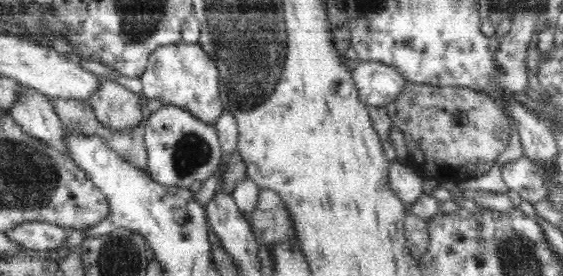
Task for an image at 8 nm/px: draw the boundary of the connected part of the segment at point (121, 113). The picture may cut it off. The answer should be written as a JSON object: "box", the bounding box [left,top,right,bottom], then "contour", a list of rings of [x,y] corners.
{"box":[87,77,143,132],"contour":[[[100,77],[100,88],[87,100],[100,125],[114,132],[134,129],[143,120],[139,95],[106,77]]]}

